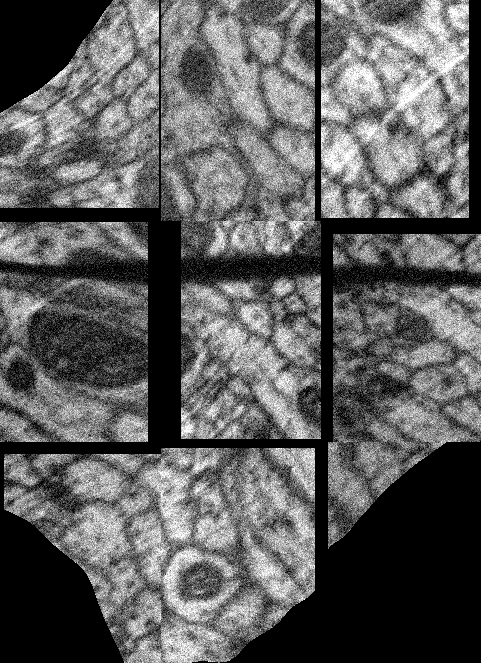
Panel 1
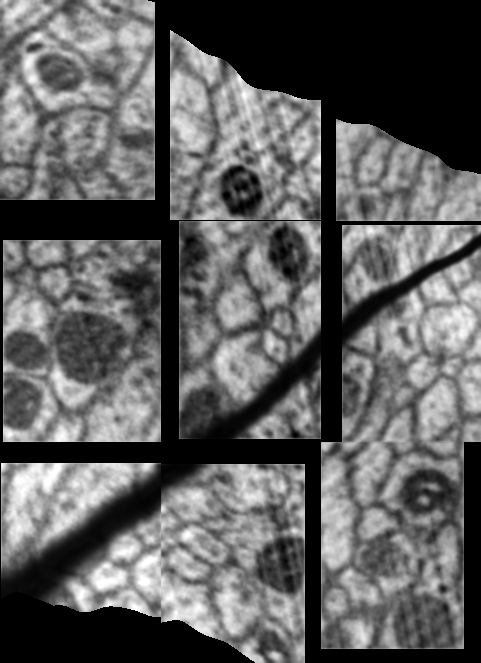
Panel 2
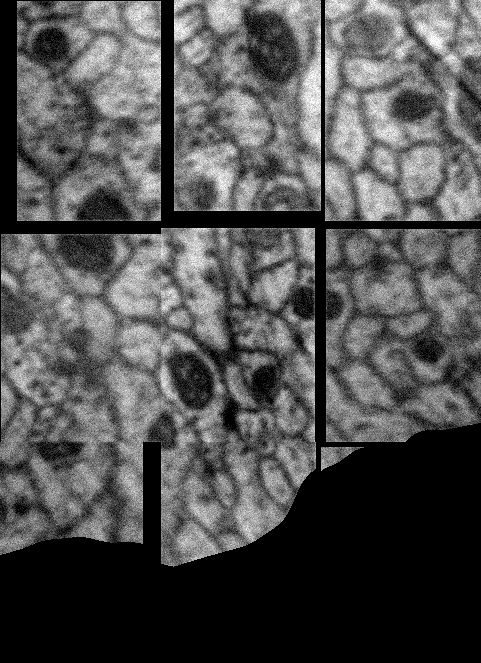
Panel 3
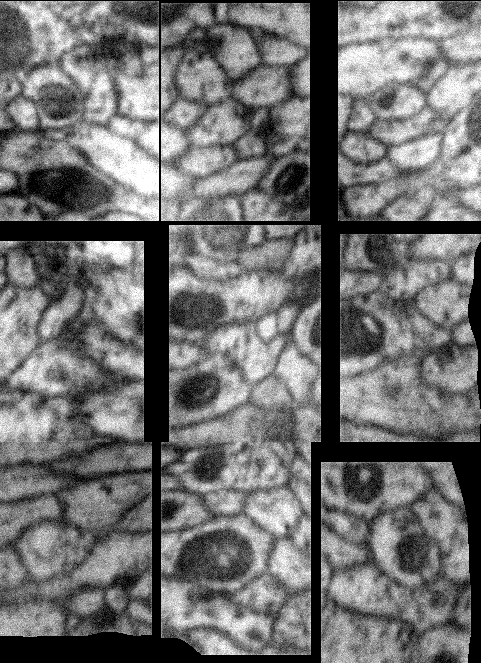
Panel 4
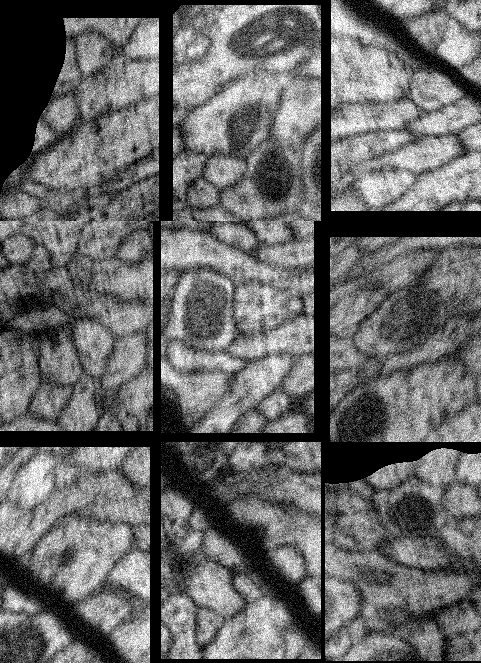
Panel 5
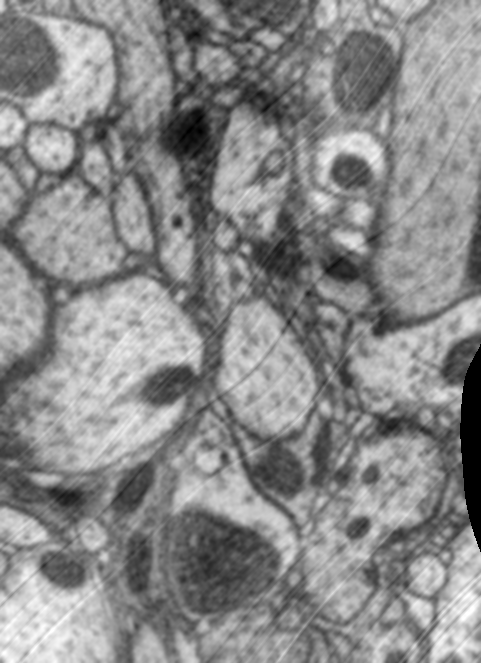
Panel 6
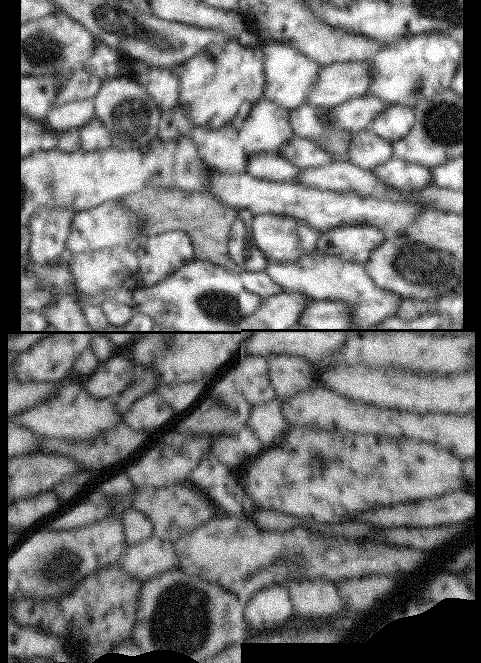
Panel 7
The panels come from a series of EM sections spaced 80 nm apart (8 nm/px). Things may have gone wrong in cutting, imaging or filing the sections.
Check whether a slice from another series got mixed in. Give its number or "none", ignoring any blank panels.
6

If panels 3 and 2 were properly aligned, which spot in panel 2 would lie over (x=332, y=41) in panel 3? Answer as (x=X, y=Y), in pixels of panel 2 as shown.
(x=350, y=547)

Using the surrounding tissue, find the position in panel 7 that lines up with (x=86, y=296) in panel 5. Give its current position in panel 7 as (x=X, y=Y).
(x=278, y=18)

